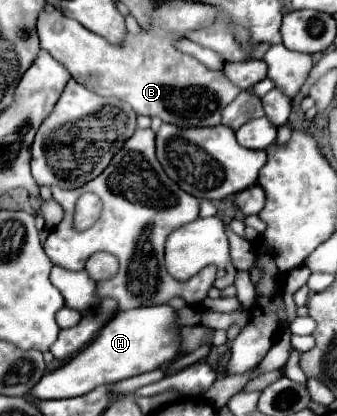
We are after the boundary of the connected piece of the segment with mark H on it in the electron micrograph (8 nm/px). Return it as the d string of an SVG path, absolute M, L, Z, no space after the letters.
M151 305L117 313L85 349L81 349L61 367L45 373L43 379L29 391L29 395L35 399L79 397L99 385L117 383L149 369L157 369L177 355L179 339L177 335L171 335L171 327L175 325L175 311L169 305Z

